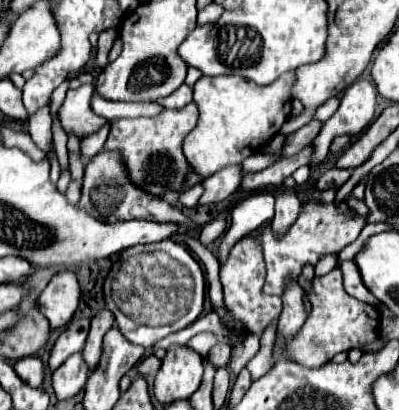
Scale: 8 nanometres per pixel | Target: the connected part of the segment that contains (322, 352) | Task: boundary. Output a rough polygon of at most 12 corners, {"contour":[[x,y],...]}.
{"contour":[[337,268],[313,280],[303,330],[287,350],[321,366],[379,330]]}

